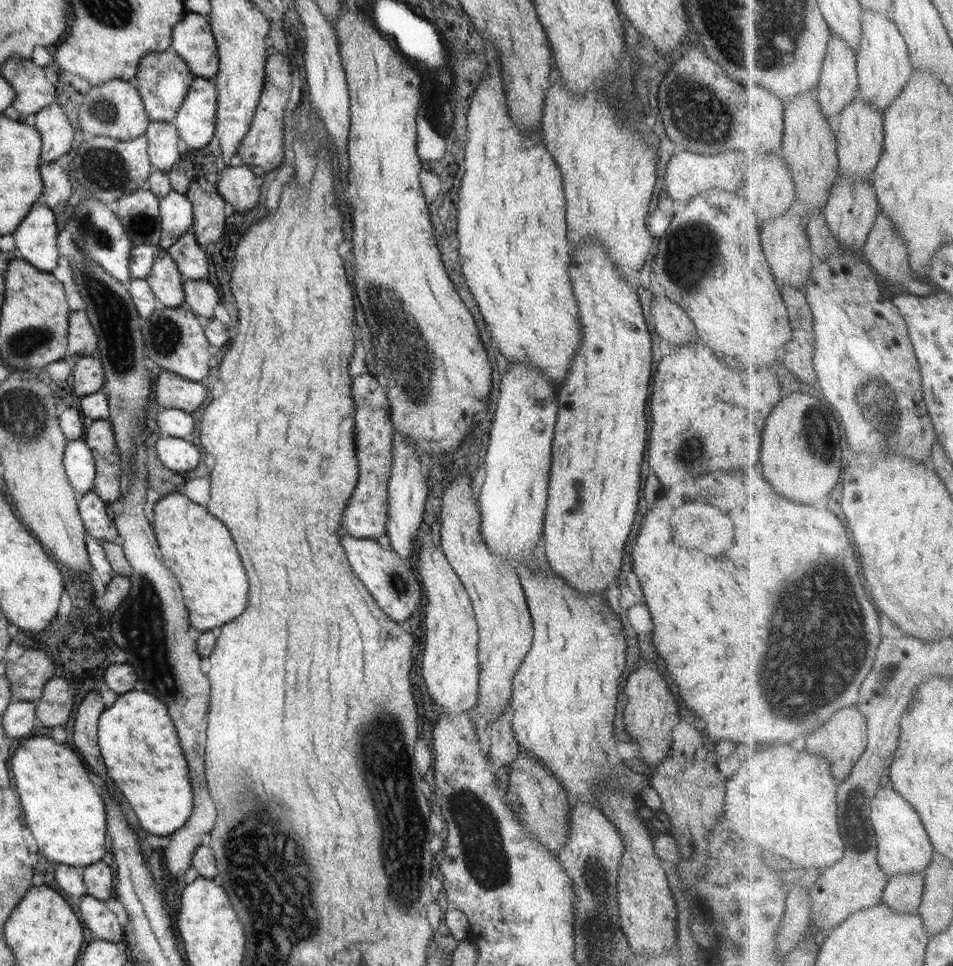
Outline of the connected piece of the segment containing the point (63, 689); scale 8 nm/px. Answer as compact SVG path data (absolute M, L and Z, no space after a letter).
M54 676L44 685L42 696L34 703L41 730L64 727L74 706L74 689L65 678Z

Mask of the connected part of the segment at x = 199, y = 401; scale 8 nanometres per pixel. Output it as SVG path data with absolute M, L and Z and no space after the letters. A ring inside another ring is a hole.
M161 370L153 378L152 394L159 408L191 413L207 404L208 389L201 382L192 382L179 374Z

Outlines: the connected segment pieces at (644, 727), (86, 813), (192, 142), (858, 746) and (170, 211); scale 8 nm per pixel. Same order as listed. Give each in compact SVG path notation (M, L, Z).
M640 658L634 670L626 678L624 692L628 697L628 704L623 712L623 724L626 724L628 730L626 733L633 737L633 742L639 747L637 756L642 757L642 761L650 765L653 770L664 758L667 758L668 750L673 744L671 738L673 726L681 717L674 691L668 688L668 682L658 670L656 662L646 662Z
M48 738L24 740L10 758L10 770L22 800L24 820L32 830L40 852L57 864L90 866L100 862L108 848L106 806L84 766L86 762L66 743Z
M194 77L190 90L172 121L189 148L204 148L215 135L218 92L211 79Z
M844 708L838 714L834 714L834 718L826 723L824 728L820 728L818 732L814 732L808 738L808 748L811 754L817 756L826 756L833 762L833 772L838 780L846 781L854 771L865 753L869 750L870 744L870 725L868 725L868 717L860 708Z
M172 189L159 199L161 238L159 246L172 246L193 224L193 206L185 194Z

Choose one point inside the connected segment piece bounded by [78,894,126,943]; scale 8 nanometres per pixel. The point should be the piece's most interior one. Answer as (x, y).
(99, 919)

